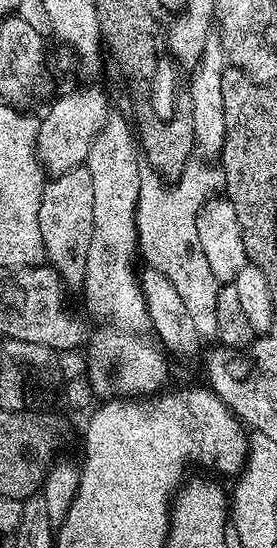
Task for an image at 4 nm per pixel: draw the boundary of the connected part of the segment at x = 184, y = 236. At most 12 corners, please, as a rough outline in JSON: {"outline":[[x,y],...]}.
{"outline":[[190,160],[173,184],[146,172],[137,248],[217,335],[215,279],[197,234],[213,173]]}

